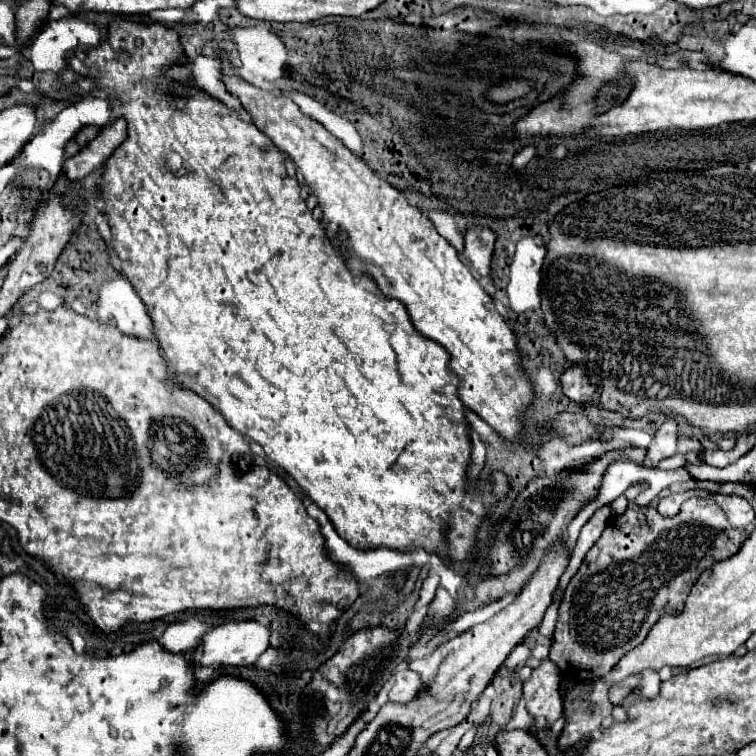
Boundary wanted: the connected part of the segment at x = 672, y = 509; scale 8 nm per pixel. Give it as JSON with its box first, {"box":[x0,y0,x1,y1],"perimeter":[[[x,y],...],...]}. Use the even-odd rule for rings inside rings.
{"box":[658,490,700,516],"perimeter":[[[690,490],[690,492],[684,492],[684,494],[672,494],[672,496],[666,496],[658,502],[658,512],[662,516],[674,516],[678,514],[678,508],[682,506],[684,500],[692,498],[692,496],[700,496],[700,490]]]}

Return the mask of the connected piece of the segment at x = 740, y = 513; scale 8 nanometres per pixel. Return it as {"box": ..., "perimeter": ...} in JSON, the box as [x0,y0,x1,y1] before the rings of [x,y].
{"box":[714,494,754,528],"perimeter":[[[714,494],[714,500],[722,508],[722,512],[726,514],[728,522],[734,528],[744,528],[744,526],[748,526],[754,520],[754,510],[744,498],[734,496],[734,494],[730,494],[730,496]]]}

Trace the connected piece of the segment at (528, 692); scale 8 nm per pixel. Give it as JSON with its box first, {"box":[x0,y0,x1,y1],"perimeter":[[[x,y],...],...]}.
{"box":[524,660,562,726],"perimeter":[[[544,660],[532,676],[524,682],[524,694],[528,714],[538,720],[542,718],[552,726],[562,716],[562,694],[560,694],[560,670],[554,662]]]}

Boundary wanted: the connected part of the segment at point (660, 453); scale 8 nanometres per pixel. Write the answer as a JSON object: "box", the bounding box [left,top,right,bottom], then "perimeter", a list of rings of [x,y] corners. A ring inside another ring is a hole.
{"box":[641,418,677,467],"perimeter":[[[668,418],[655,434],[654,440],[647,449],[645,461],[641,466],[657,467],[665,458],[673,456],[677,451],[677,422]]]}

